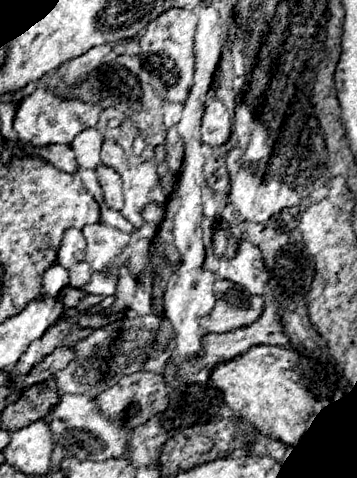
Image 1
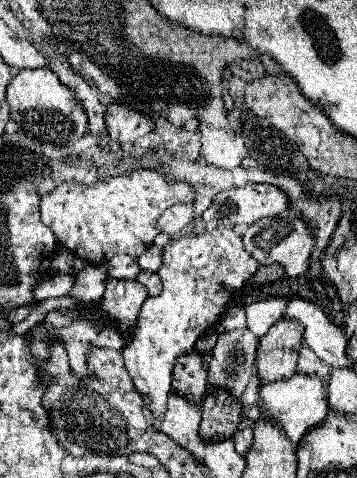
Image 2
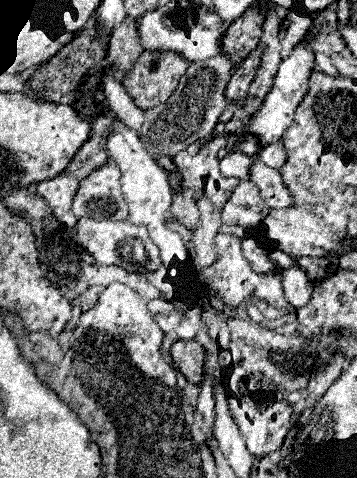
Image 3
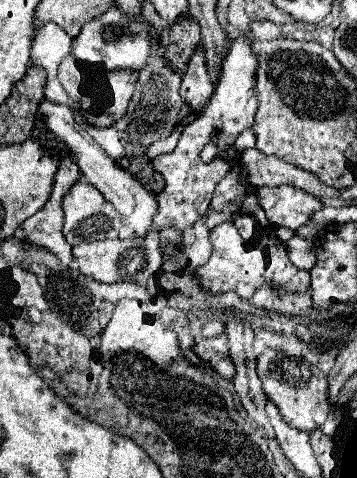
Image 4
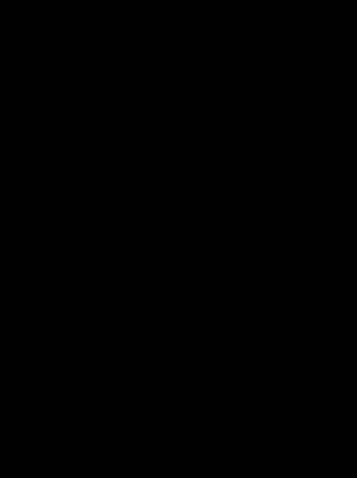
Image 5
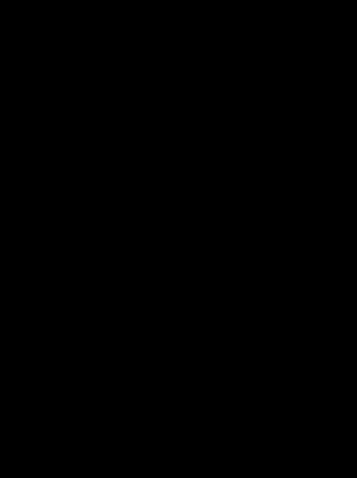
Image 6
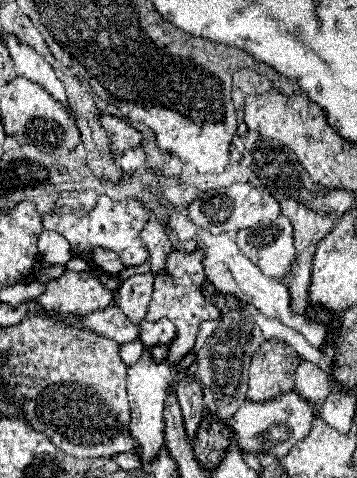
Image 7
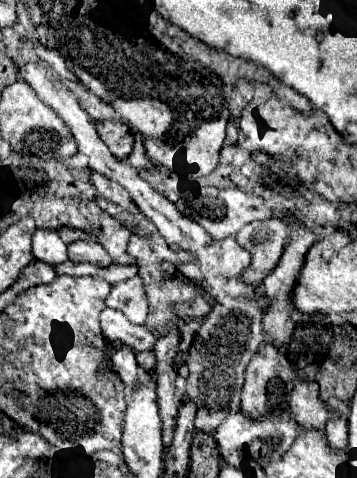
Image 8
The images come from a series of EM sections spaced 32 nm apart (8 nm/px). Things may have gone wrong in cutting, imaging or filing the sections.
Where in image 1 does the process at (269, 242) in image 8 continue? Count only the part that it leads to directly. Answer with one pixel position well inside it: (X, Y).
(236, 309)

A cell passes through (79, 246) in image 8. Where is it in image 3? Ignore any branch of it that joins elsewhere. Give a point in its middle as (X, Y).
(257, 255)

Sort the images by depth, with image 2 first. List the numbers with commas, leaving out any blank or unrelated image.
2, 4, 7, 3, 1, 8

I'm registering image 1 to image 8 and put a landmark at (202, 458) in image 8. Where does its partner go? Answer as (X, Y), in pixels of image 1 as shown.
(30, 402)

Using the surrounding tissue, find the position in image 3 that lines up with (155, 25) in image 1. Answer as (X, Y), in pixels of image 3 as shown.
(284, 426)

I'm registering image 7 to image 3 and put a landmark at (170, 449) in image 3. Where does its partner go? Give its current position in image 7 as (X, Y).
(96, 46)

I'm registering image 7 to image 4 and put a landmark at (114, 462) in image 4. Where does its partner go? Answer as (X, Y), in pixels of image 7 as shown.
(201, 8)

